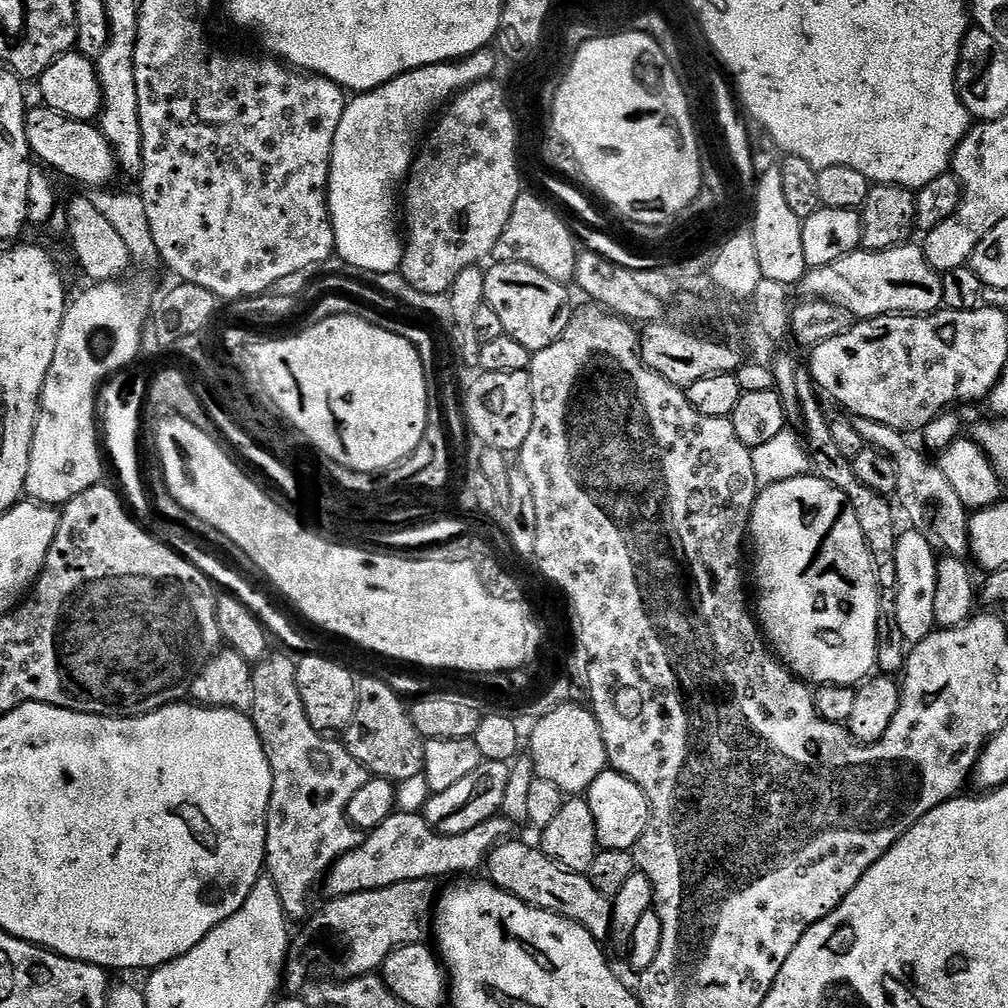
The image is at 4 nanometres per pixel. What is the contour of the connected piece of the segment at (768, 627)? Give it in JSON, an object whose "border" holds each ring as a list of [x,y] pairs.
{"border":[[[809,474],[790,478],[786,482],[778,482],[769,488],[760,488],[750,525],[750,556],[752,572],[756,575],[756,596],[754,592],[754,615],[760,625],[760,630],[768,641],[773,653],[781,664],[793,676],[807,682],[812,686],[837,684],[843,688],[859,686],[877,671],[876,651],[878,650],[878,586],[874,578],[874,566],[870,558],[870,550],[866,546],[866,539],[862,536],[861,527],[858,526],[857,515],[847,500],[845,494],[824,481],[820,476]]]}

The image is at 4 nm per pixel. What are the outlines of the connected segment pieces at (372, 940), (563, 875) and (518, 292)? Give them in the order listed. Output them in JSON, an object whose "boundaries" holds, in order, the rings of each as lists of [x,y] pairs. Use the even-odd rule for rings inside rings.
{"boundaries":[[[[407,880],[382,890],[366,890],[329,899],[329,904],[317,916],[315,913],[307,925],[304,956],[293,955],[286,965],[287,991],[292,994],[301,991],[299,988],[308,980],[308,964],[316,960],[316,939],[327,932],[340,932],[339,975],[346,980],[373,975],[383,969],[384,960],[391,952],[407,944],[421,943],[434,924],[434,909],[438,899],[436,887],[431,880]]],[[[509,838],[493,848],[486,861],[487,879],[530,907],[564,916],[582,926],[596,940],[607,941],[606,938],[609,939],[612,931],[612,900],[598,894],[585,873],[566,870],[539,847],[531,848],[516,839]]],[[[510,262],[493,263],[491,267],[484,274],[484,304],[487,311],[496,314],[502,322],[504,335],[514,338],[514,342],[522,342],[522,346],[533,354],[558,342],[574,311],[574,303],[568,297],[569,289],[554,282],[554,278],[546,278],[546,274],[542,274],[542,270],[534,270],[534,266]]]]}

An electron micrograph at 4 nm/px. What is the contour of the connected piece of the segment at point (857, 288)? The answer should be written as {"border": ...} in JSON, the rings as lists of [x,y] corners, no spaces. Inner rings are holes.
{"border":[[[905,242],[899,248],[891,248],[885,252],[852,252],[846,258],[838,258],[838,262],[830,262],[830,266],[809,268],[804,275],[802,288],[804,296],[825,300],[834,306],[840,306],[860,320],[871,320],[873,316],[891,316],[893,314],[911,314],[929,316],[932,312],[941,311],[943,305],[943,282],[941,273],[935,272],[930,262],[924,257],[923,247]]]}

